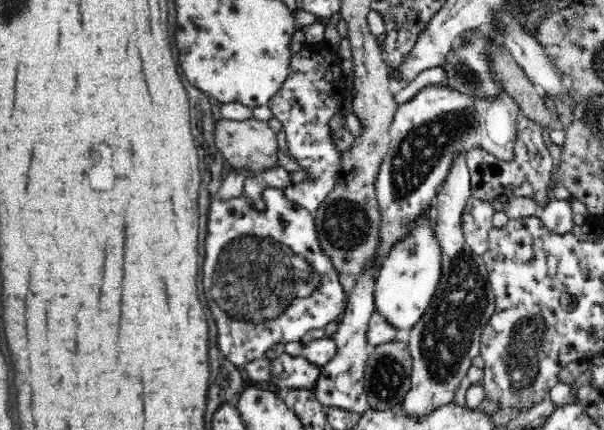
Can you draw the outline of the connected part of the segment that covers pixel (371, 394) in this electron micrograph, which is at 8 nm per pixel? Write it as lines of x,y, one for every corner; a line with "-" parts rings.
393,340
371,348
363,379
369,407
381,411
397,409
411,389
412,369
408,343

